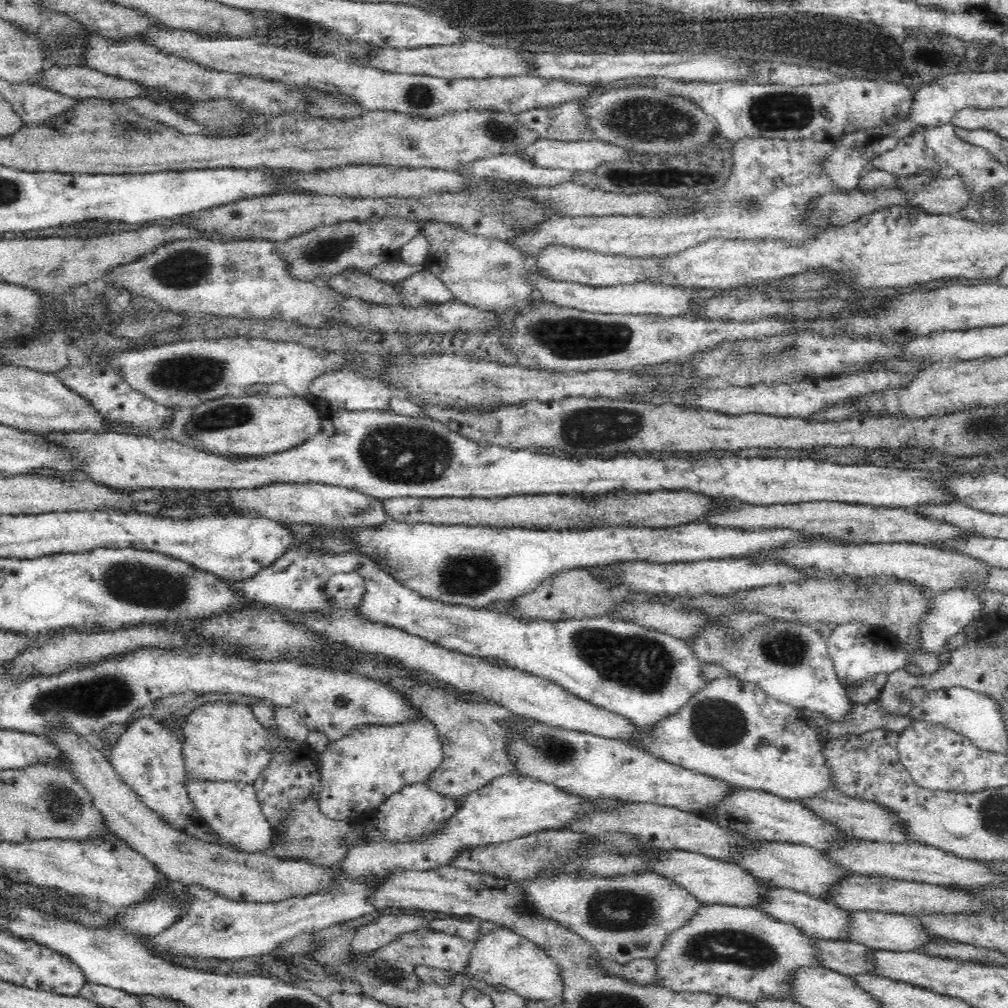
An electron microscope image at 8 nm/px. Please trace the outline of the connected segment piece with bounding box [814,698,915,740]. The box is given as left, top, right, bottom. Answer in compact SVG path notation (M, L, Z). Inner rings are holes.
M878 698L869 703L855 703L851 714L842 722L832 722L828 728L814 728L821 740L838 738L847 734L861 735L871 730L884 729L901 732L913 725L910 716L904 711L896 715L885 714L878 707Z

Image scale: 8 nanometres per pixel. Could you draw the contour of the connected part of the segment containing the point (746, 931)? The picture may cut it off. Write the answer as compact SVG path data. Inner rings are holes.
M701 903L682 927L675 928L654 961L654 983L672 991L710 993L749 1003L763 995L790 998L790 974L798 966L818 966L811 938L754 907Z

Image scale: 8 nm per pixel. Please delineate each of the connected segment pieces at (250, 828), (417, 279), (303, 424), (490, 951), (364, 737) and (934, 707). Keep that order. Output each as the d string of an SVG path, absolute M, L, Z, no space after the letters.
M196 778L186 785L196 810L221 836L221 844L247 853L264 853L270 850L273 842L273 826L263 815L253 783Z
M422 271L410 276L409 279L398 282L404 290L402 303L418 306L424 302L452 302L455 300L451 290L440 280L438 275L430 271Z
M265 393L222 398L202 402L195 407L190 422L184 427L194 440L192 448L203 453L228 458L264 458L291 450L315 436L321 425L316 407L302 397L274 398Z
M494 928L476 943L469 962L470 975L488 985L502 985L526 1000L561 1000L562 976L554 959L530 940L515 934L510 929Z
M422 717L419 723L412 720L394 723L390 726L362 725L356 728L348 737L339 741L329 741L327 749L321 756L320 790L318 802L320 812L330 820L352 819L362 812L367 812L380 806L387 798L402 790L403 786L426 783L434 768L442 762L443 744L436 725Z
M950 687L930 691L918 703L912 718L932 725L940 725L969 738L978 748L990 752L1006 752L1007 734L1003 728L1002 714L994 704L994 699L982 693L962 688Z

